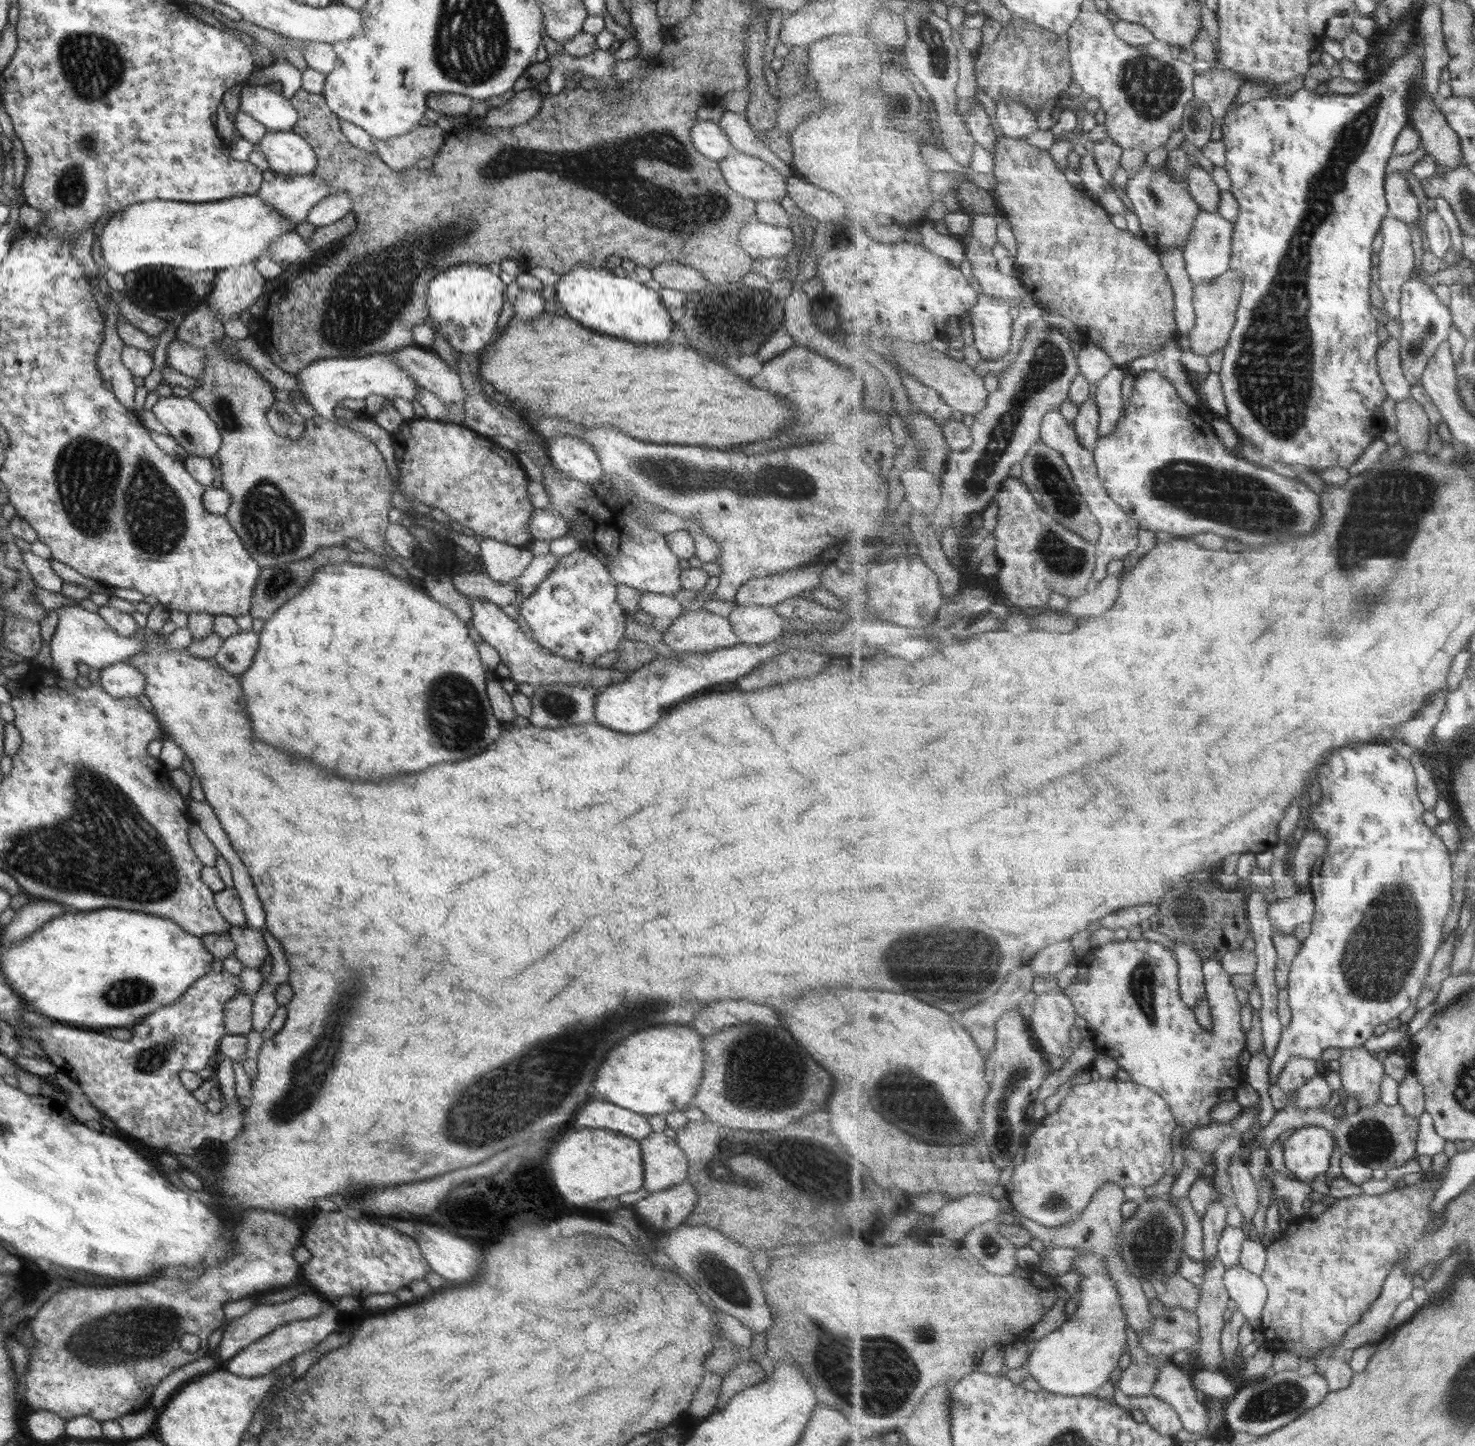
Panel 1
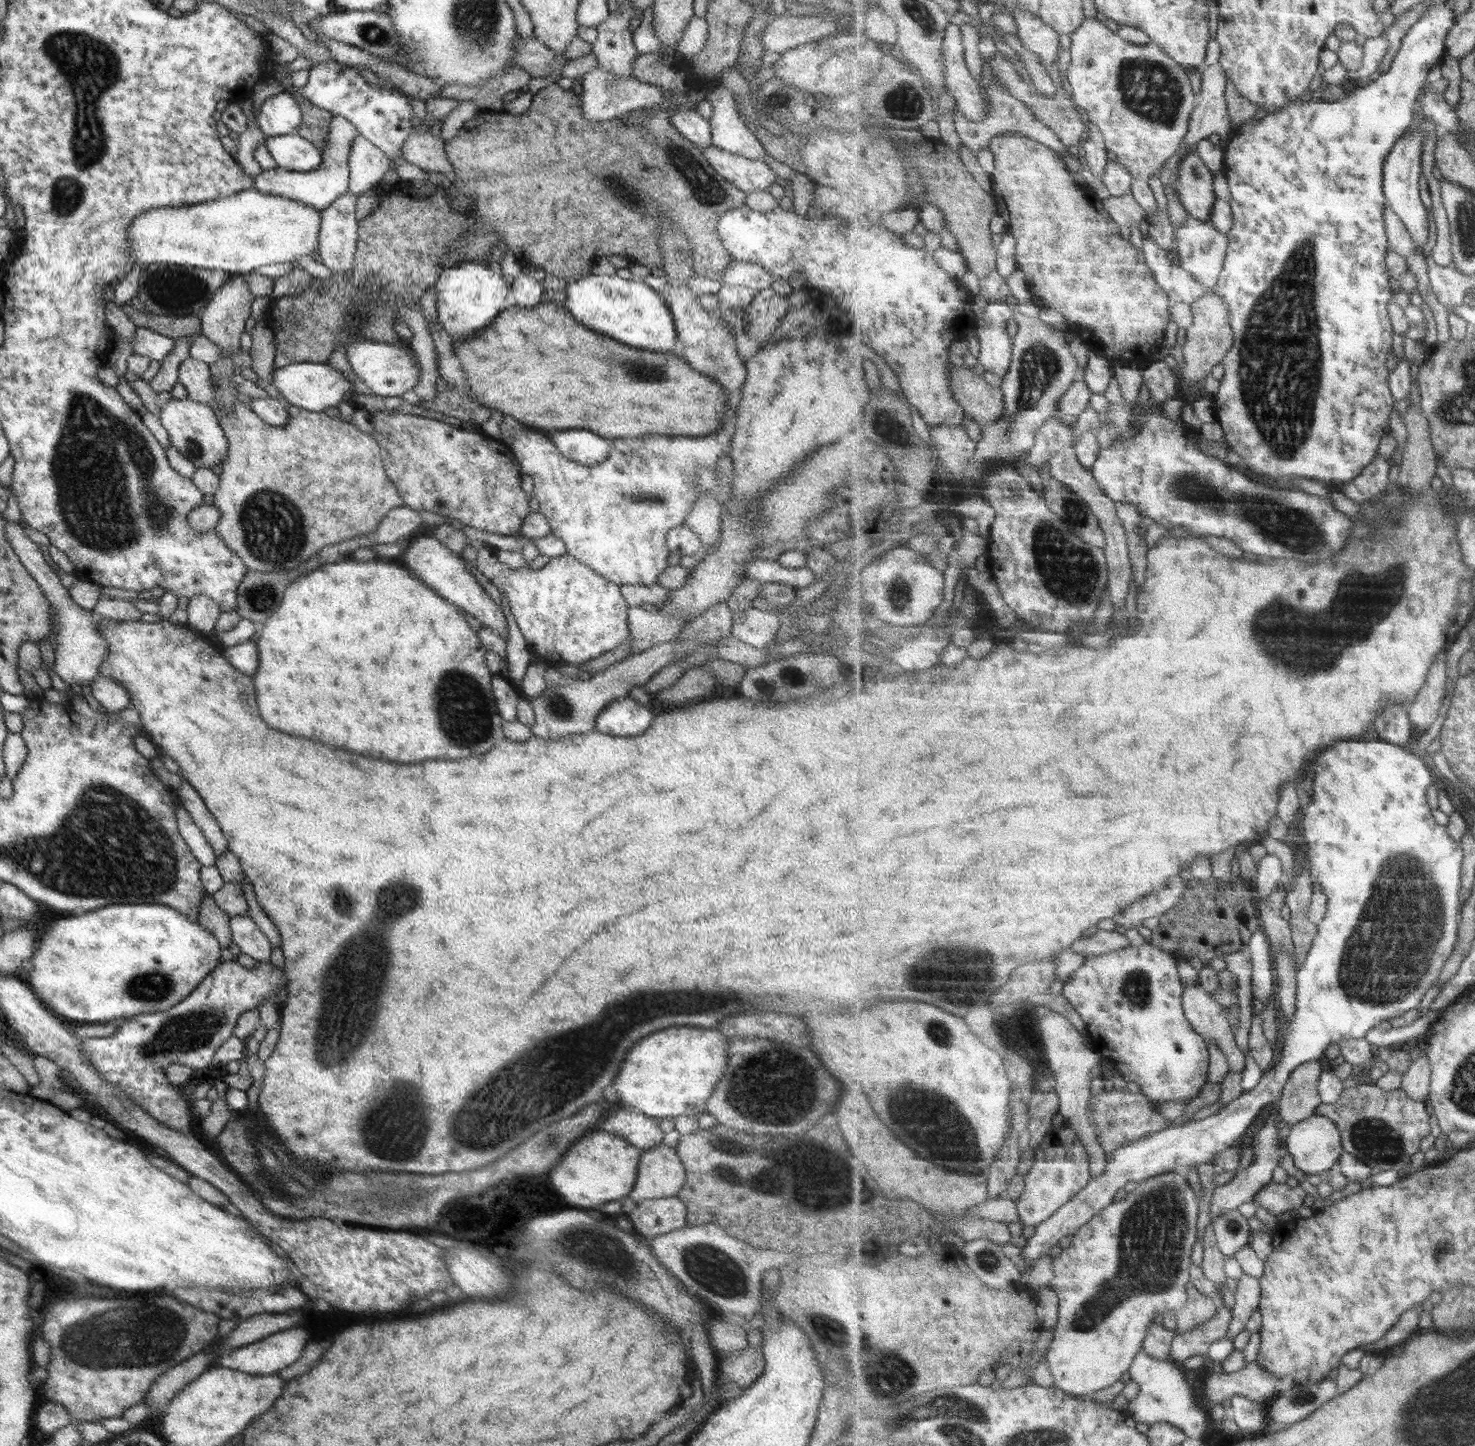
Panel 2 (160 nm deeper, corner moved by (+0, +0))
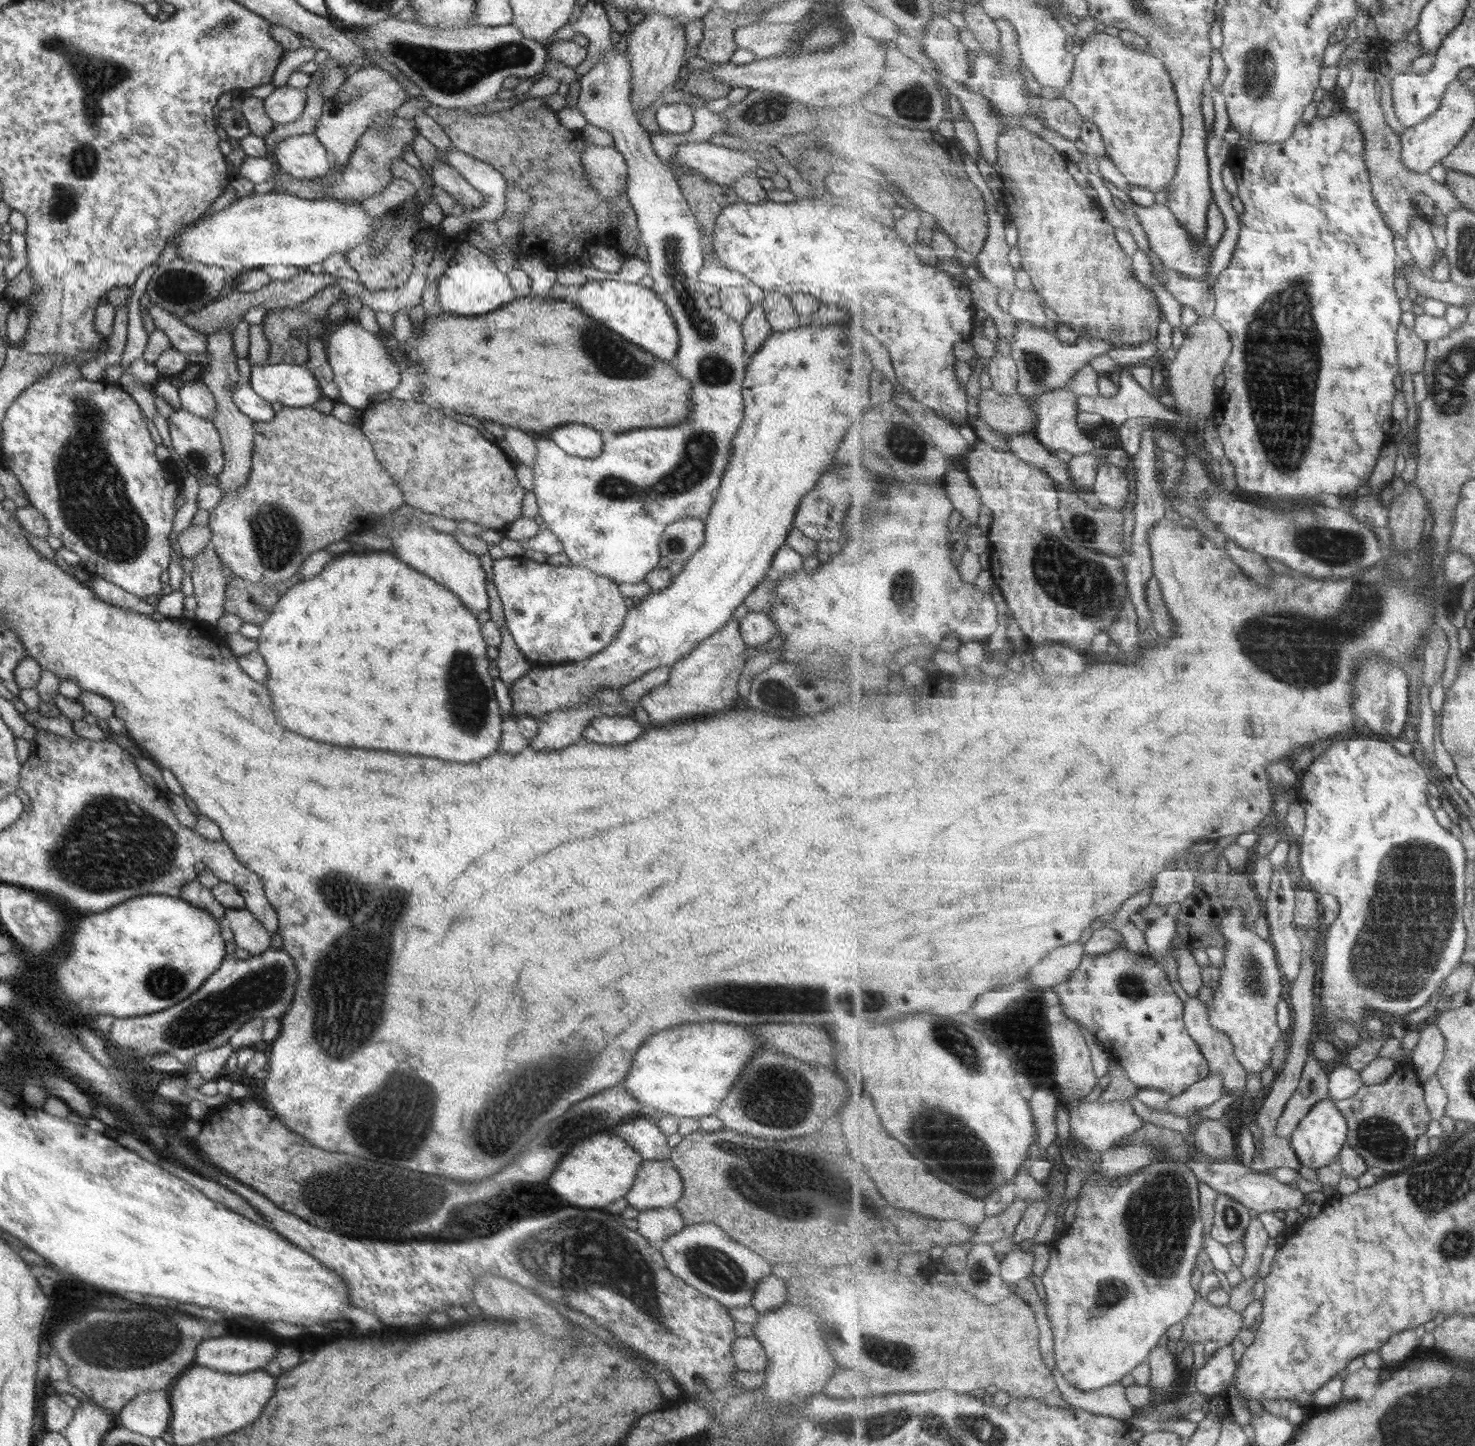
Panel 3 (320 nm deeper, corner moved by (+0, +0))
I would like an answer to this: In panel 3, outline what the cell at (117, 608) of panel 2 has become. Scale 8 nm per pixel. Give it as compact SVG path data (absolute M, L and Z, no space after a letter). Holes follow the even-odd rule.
M91 576L89 588L99 600L111 606L129 609L142 615L153 614L155 610L155 606L145 603L144 599L125 592L121 587L115 586L104 578Z

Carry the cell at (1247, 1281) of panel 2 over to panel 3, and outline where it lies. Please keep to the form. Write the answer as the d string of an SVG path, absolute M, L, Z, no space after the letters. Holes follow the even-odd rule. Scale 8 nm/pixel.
M1257 1217L1251 1219L1250 1226L1243 1238L1246 1255L1239 1266L1246 1279L1253 1278L1259 1272L1261 1262L1263 1262L1263 1252L1265 1252L1267 1244L1269 1244L1269 1237L1270 1234L1264 1227L1264 1222Z

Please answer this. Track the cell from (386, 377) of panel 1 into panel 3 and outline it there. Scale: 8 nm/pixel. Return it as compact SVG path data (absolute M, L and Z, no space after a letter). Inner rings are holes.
M251 364L248 382L253 392L271 406L278 403L289 408L310 407L324 398L305 365Z

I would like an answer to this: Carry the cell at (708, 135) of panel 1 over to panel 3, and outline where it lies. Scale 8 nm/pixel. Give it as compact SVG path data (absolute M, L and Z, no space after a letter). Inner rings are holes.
M662 104L655 106L656 122L661 132L671 134L685 134L693 126L693 110L685 104Z

